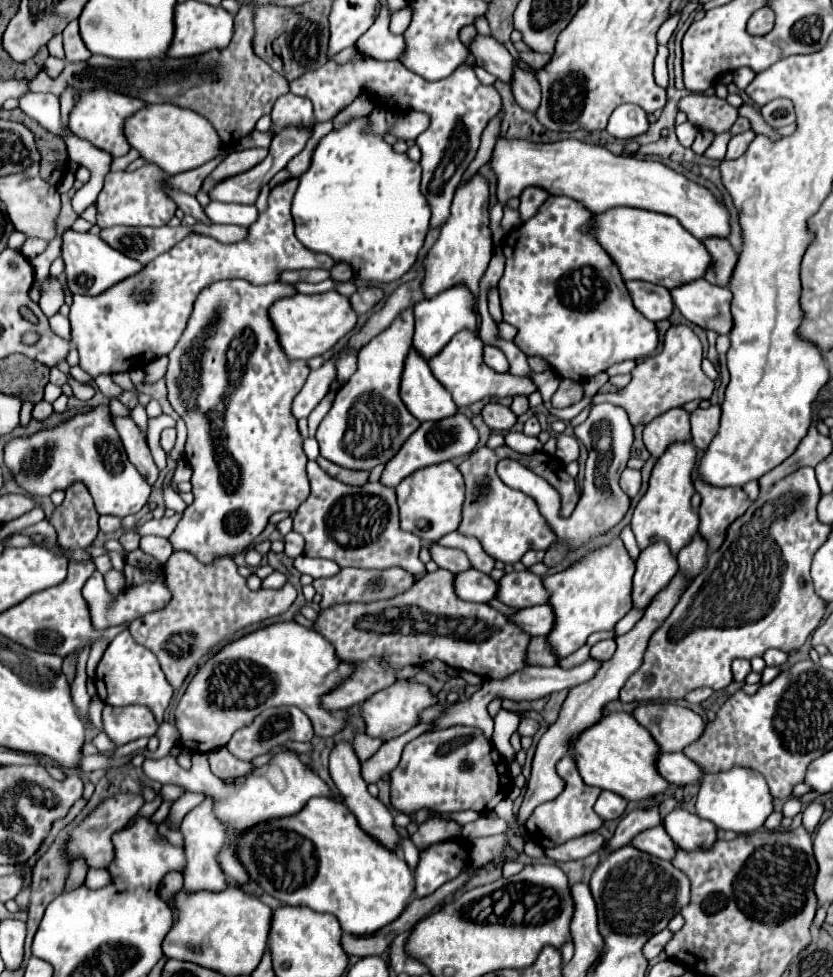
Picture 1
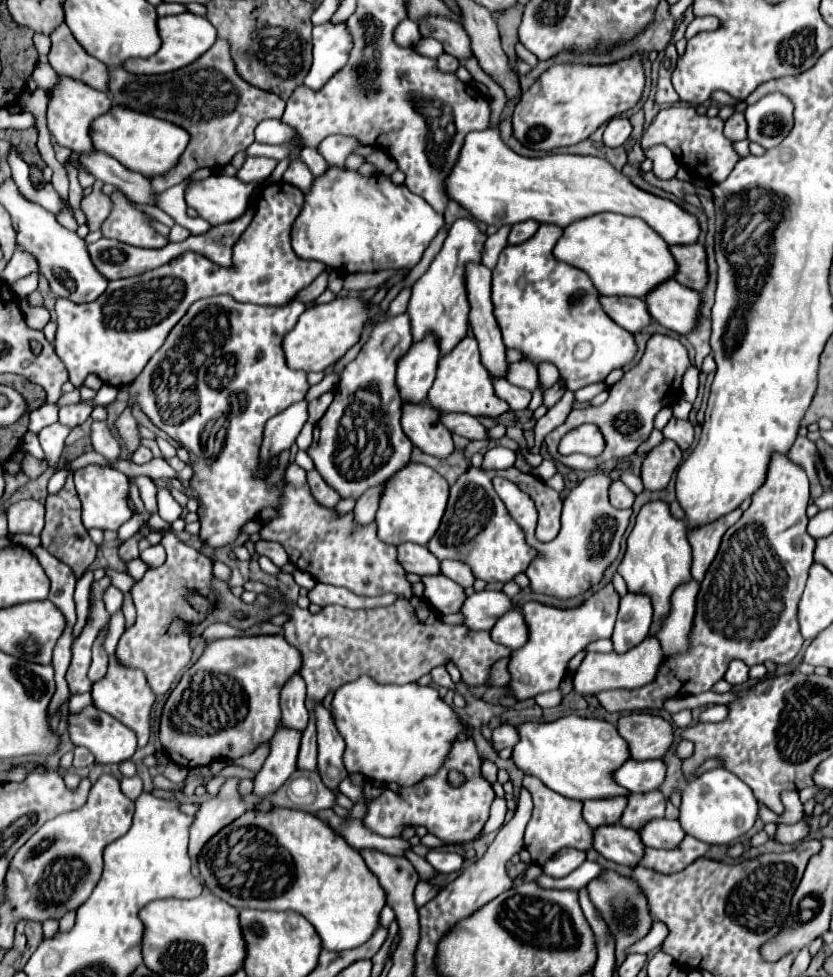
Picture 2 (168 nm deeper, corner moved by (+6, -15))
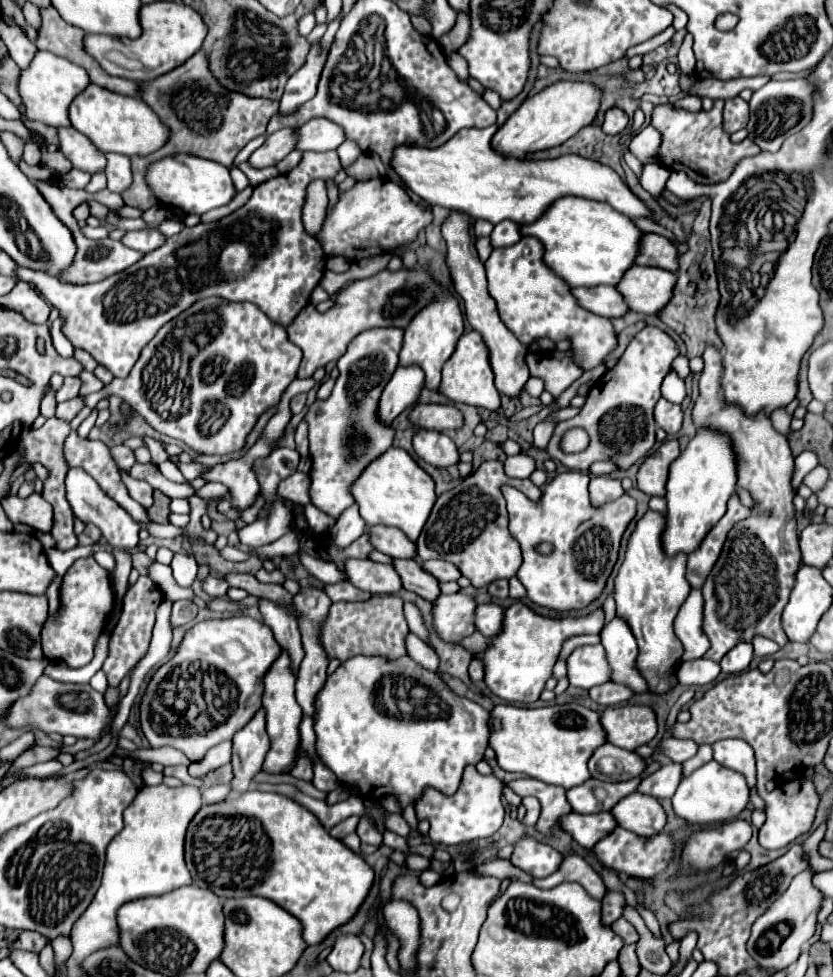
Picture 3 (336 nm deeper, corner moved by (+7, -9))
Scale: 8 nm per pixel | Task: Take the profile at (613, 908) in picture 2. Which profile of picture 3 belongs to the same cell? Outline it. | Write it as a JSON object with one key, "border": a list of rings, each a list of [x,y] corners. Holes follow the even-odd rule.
{"border":[[[620,917],[616,923],[612,923],[612,931],[614,933],[618,933],[624,941],[638,941],[638,933],[636,933],[636,929],[624,919],[624,917]]]}

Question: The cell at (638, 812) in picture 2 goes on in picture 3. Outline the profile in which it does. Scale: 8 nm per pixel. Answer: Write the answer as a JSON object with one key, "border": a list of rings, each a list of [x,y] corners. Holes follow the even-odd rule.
{"border":[[[668,763],[660,767],[656,773],[648,775],[640,785],[638,793],[652,795],[654,799],[672,799],[676,793],[676,785],[682,781],[682,765],[678,763]]]}

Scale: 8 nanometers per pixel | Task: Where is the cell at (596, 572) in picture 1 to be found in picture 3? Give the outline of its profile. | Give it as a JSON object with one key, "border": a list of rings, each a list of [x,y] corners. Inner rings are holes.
{"border":[[[514,601],[504,613],[504,631],[492,639],[490,649],[482,655],[486,661],[486,685],[490,691],[510,703],[538,701],[544,683],[552,677],[562,643],[574,635],[600,633],[604,627],[604,609],[596,609],[582,617],[544,617],[522,601]]]}

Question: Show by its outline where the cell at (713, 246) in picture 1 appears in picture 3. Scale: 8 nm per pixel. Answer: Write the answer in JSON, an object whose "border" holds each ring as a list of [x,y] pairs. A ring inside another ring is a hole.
{"border":[[[644,233],[642,253],[640,253],[638,261],[636,261],[638,265],[660,267],[660,269],[676,273],[678,271],[678,259],[680,259],[680,251],[674,247],[672,241],[668,241],[662,235]]]}

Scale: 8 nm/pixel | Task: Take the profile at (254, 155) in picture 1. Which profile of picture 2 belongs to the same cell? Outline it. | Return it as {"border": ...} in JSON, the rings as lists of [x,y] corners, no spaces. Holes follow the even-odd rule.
{"border":[[[247,157],[237,177],[243,183],[261,183],[273,173],[277,163],[279,163],[277,159],[269,159],[269,157]]]}

